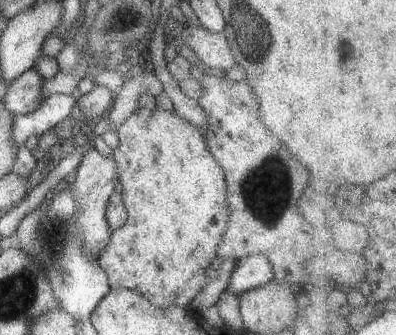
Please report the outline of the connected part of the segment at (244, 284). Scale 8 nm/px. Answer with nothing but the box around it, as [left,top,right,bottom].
[224,253,274,298]

